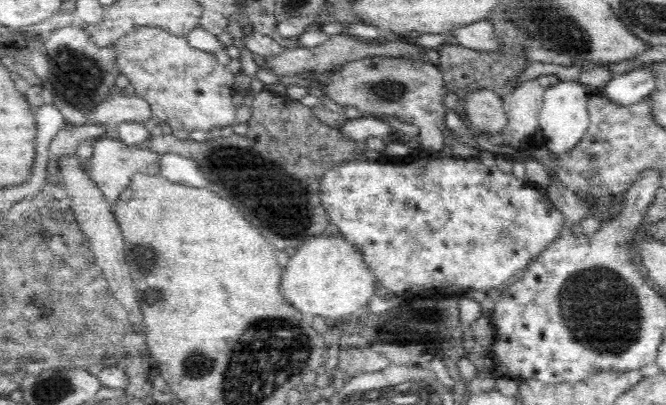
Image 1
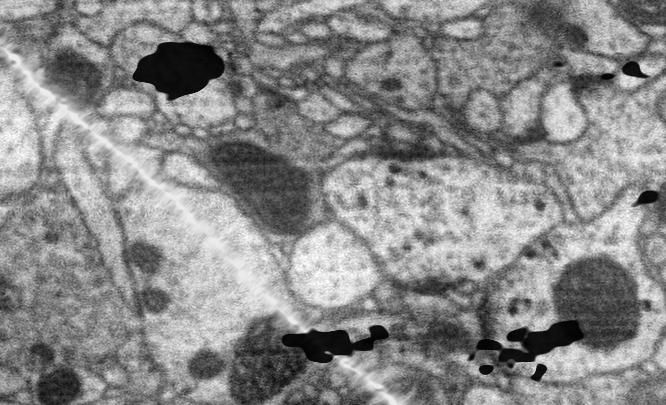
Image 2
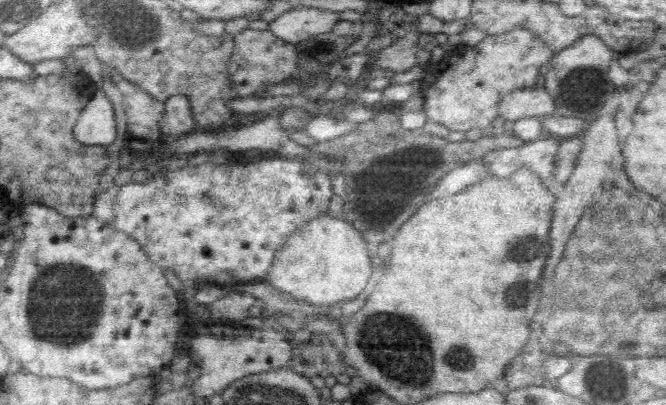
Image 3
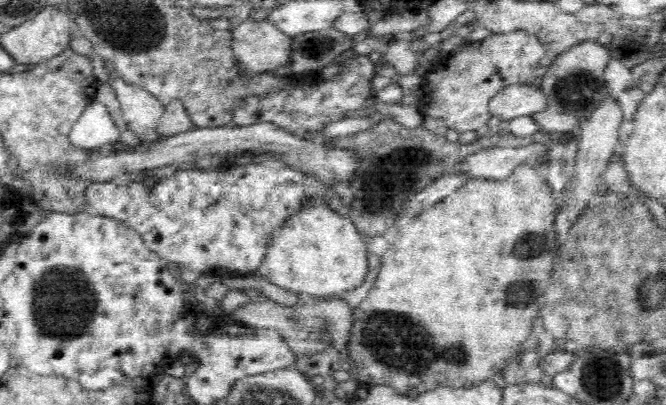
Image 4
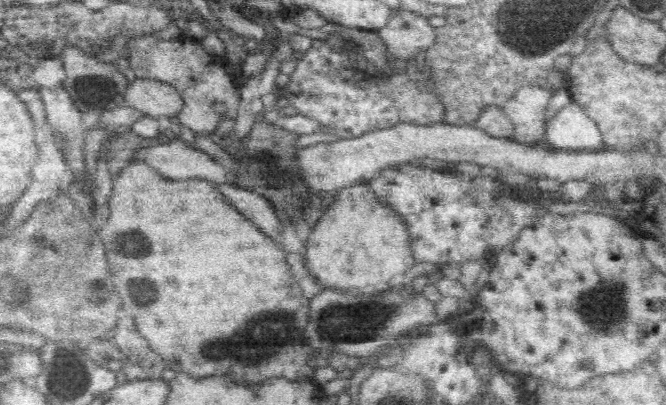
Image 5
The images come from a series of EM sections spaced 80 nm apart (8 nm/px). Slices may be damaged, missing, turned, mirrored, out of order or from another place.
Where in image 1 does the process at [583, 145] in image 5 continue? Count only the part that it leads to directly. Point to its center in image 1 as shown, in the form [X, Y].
[565, 119]

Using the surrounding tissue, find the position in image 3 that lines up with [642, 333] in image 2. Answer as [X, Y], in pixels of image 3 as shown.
[20, 337]

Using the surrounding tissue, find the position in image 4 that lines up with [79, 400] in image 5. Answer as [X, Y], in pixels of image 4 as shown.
[586, 400]

